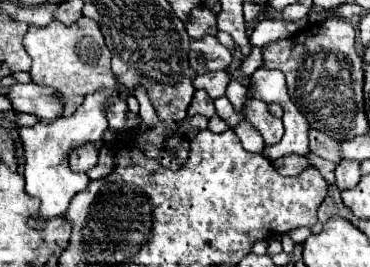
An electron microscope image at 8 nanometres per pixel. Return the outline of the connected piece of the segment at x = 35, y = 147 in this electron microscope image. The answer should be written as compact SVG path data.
M102 90L100 94L92 94L78 106L74 114L66 118L58 118L52 124L38 122L34 126L20 128L20 138L26 154L26 164L24 164L26 192L42 202L40 206L42 218L56 218L66 214L70 200L90 184L90 178L86 174L76 174L70 170L68 156L74 148L102 138L104 130L108 128L108 122L104 116L104 100L116 92L118 90Z

